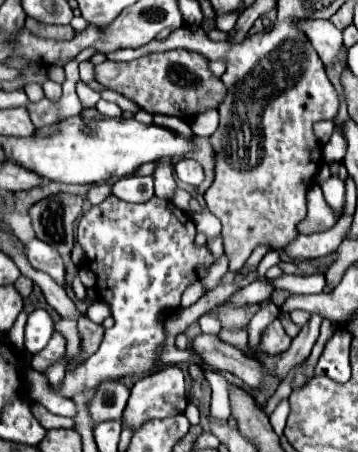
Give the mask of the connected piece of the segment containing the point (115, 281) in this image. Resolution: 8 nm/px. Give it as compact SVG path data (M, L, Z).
M108 196L102 204L92 206L86 214L78 220L78 242L86 252L86 262L90 270L96 274L96 290L100 292L102 300L110 304L114 326L106 330L104 340L96 354L92 354L74 374L66 374L62 388L56 392L70 398L76 392L84 392L104 380L122 378L122 376L136 376L148 374L154 370L154 358L162 342L166 341L163 320L160 320L164 310L176 310L181 296L198 280L200 266L212 266L214 256L208 246L196 246L196 226L192 218L184 218L184 212L176 208L170 200L162 200L158 196L150 198L142 204L130 204L116 196Z

